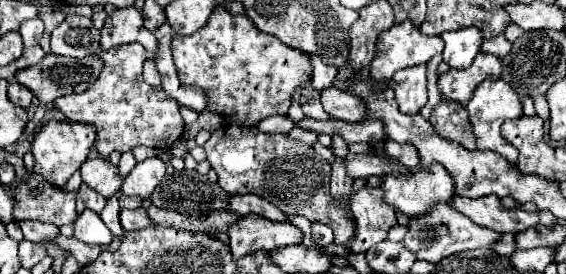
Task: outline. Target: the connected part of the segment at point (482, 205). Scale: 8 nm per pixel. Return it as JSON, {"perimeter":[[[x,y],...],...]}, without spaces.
{"perimeter":[[[454,196],[452,208],[470,218],[474,224],[496,230],[496,232],[510,232],[518,234],[530,226],[538,224],[538,214],[526,212],[522,208],[506,210],[500,204],[498,196],[482,196],[476,200]]]}

